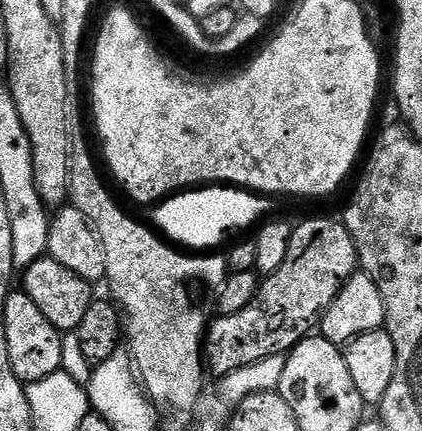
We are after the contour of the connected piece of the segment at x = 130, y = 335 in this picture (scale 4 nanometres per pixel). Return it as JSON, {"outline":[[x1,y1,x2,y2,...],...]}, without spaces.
{"outline":[[78,153,74,157,69,192,72,205,89,217,99,240,103,240,103,252,107,252,105,278,113,293,112,301,119,307,123,319,123,342,149,401,161,412,191,413,205,390,207,379,207,363,203,357,207,317,193,303,189,286,200,282,214,288,224,286,226,259,182,252,164,237,156,238,157,234,149,226,150,231,131,215,124,214,101,183,89,154]]}

